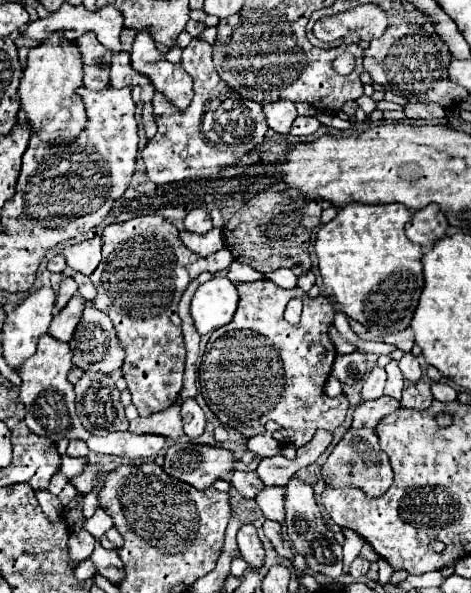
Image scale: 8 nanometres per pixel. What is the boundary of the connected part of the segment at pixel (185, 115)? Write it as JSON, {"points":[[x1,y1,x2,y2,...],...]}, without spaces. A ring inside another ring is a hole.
{"points":[[193,39,189,47,183,49,181,65,195,83,195,97,185,111,175,109,159,93,153,97,153,115,159,131,143,149,145,169,153,183,171,183,219,173,221,169,237,163,245,153,265,139,269,127,265,123,261,105,239,97,221,81,213,67,211,53,211,45,199,39]]}

